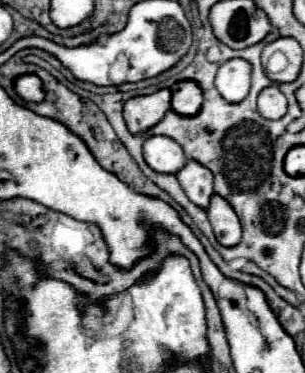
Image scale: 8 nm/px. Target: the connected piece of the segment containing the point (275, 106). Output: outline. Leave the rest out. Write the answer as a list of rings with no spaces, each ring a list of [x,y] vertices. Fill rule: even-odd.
[[[277,85],[265,87],[259,93],[257,109],[265,119],[281,119],[287,113],[287,97],[279,91]]]

